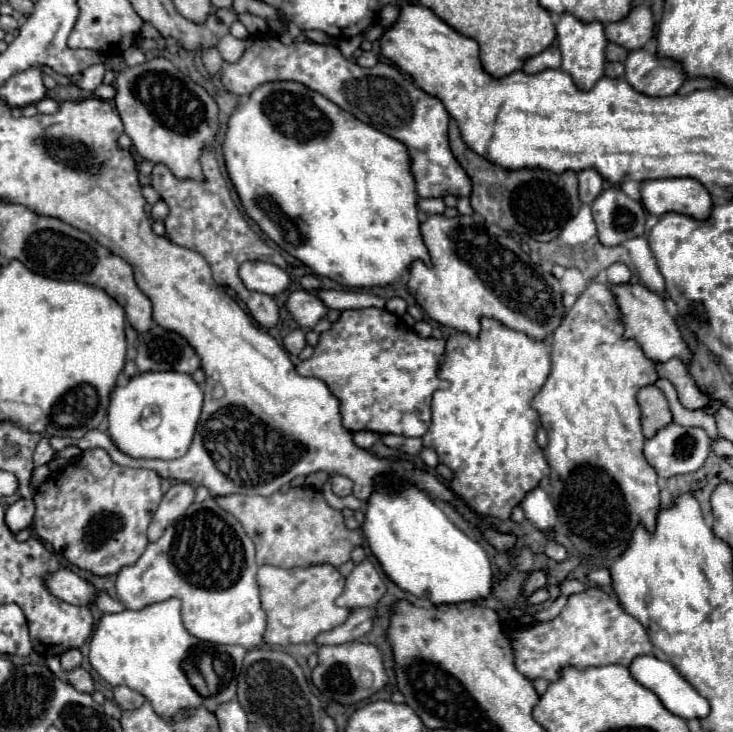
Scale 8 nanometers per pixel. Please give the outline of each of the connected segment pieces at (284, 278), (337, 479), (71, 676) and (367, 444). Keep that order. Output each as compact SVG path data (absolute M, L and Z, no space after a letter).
M245 261L239 265L239 277L249 291L277 295L287 289L289 275L267 261Z
M333 475L333 477L331 477L331 485L333 485L335 495L339 495L339 497L347 497L347 495L351 495L353 481L347 479L347 477L343 477L343 475Z
M77 667L75 671L69 671L67 673L67 679L69 679L69 683L79 691L79 693L93 693L95 691L95 685L93 685L93 679L91 679L91 675L83 669L83 667Z
M359 431L353 433L353 440L358 447L369 449L381 438L381 435L371 431Z

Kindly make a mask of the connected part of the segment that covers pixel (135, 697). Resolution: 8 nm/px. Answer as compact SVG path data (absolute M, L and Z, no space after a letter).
M115 687L113 689L115 693L115 703L121 707L121 709L137 709L143 705L145 697L129 687Z

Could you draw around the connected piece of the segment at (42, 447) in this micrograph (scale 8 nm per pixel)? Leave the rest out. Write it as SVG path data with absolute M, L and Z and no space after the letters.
M43 439L43 441L37 445L37 449L35 449L35 455L33 455L35 467L39 467L39 465L47 465L47 463L53 459L53 455L55 455L55 451L51 449L49 441L47 441L47 439Z

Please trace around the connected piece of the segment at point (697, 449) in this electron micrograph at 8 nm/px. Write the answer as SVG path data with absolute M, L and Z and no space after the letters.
M669 423L663 429L659 429L655 437L645 441L645 459L657 471L657 475L665 479L697 471L705 463L709 453L711 453L711 441L701 427L683 427L677 423Z

